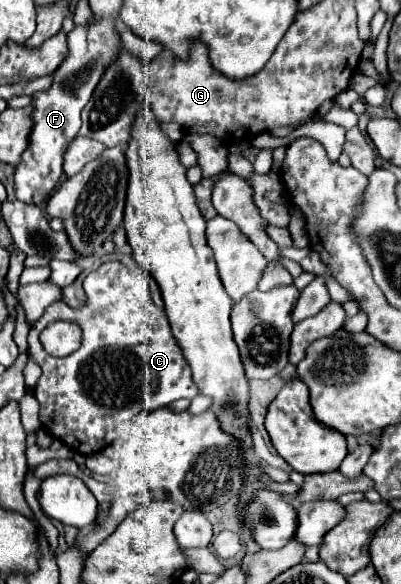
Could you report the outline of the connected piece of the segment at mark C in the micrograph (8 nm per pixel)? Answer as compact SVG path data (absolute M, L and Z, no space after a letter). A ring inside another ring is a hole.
M107 261L99 269L91 271L85 277L83 289L87 293L87 305L83 305L81 309L71 309L69 305L65 305L65 301L55 301L53 305L49 305L45 309L43 317L29 329L29 357L43 369L35 389L33 389L33 395L41 403L39 419L47 433L61 439L65 445L69 445L73 451L77 451L81 455L99 453L107 445L110 445L113 459L119 459L119 451L125 445L125 441L129 439L131 425L133 425L133 419L137 417L137 413L165 407L183 397L193 399L199 393L197 393L197 385L193 383L193 377L191 377L191 367L185 361L181 347L171 333L167 315L161 307L157 307L153 303L149 285L143 277L135 277L119 261ZM59 319L73 319L83 331L81 347L67 357L49 355L39 341L41 331L49 323L59 321Z

